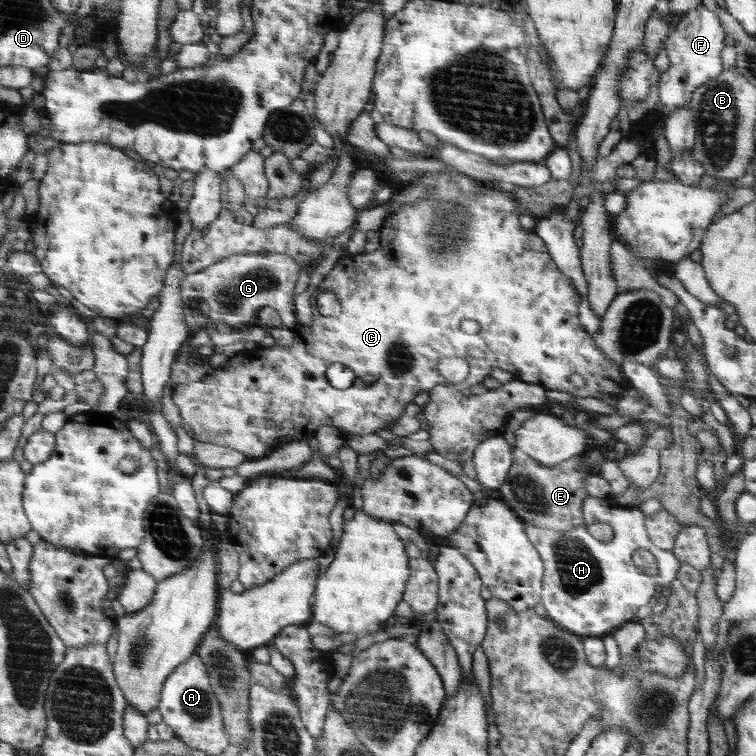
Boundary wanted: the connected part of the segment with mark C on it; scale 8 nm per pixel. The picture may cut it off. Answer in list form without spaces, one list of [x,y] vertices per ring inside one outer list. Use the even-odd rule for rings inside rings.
[[[446,175],[443,179],[438,180],[432,190],[428,192],[428,196],[420,202],[416,202],[414,206],[402,206],[398,212],[387,215],[379,229],[380,247],[370,253],[356,253],[355,255],[346,254],[340,256],[335,262],[334,268],[330,270],[323,278],[316,279],[313,284],[314,296],[311,297],[312,308],[312,323],[304,326],[296,323],[290,328],[294,343],[292,345],[282,345],[278,343],[272,347],[245,348],[243,351],[237,352],[232,356],[225,365],[215,369],[215,373],[207,375],[199,382],[178,384],[174,386],[173,400],[179,407],[182,423],[186,432],[194,439],[201,443],[215,443],[220,447],[228,446],[231,450],[236,450],[238,453],[246,454],[250,459],[260,459],[269,456],[278,447],[281,446],[282,440],[292,439],[295,441],[305,441],[312,439],[320,426],[333,426],[340,431],[342,438],[346,440],[349,435],[366,436],[376,434],[380,430],[388,429],[398,418],[404,415],[404,409],[408,404],[414,402],[418,394],[423,392],[428,393],[435,389],[438,385],[449,384],[447,380],[439,374],[436,366],[440,358],[444,356],[456,358],[464,358],[470,365],[468,377],[458,388],[469,389],[470,386],[478,385],[492,373],[492,368],[498,366],[510,372],[515,379],[529,384],[540,385],[543,388],[556,391],[564,391],[573,396],[581,398],[598,398],[604,397],[605,400],[615,401],[623,392],[632,388],[629,385],[628,378],[618,371],[609,361],[606,361],[606,354],[596,346],[594,338],[590,333],[587,333],[580,320],[578,320],[578,290],[574,286],[572,280],[558,270],[557,264],[550,256],[549,248],[545,242],[535,233],[534,230],[526,230],[520,224],[521,210],[508,192],[500,192],[491,187],[478,187],[478,192],[475,195],[468,196],[463,190]],[[330,290],[336,294],[342,306],[342,312],[332,316],[322,316],[316,308],[315,296],[322,291]],[[462,319],[474,319],[480,325],[480,331],[476,334],[468,334],[462,332],[460,322]],[[470,348],[480,348],[484,351],[484,358],[474,358],[468,353]],[[332,364],[342,364],[348,366],[355,373],[356,381],[352,386],[345,390],[334,389],[329,386],[325,373],[328,366]],[[579,374],[584,378],[584,386],[578,388],[570,382],[570,376]],[[372,376],[372,384],[365,384],[362,378]]]

